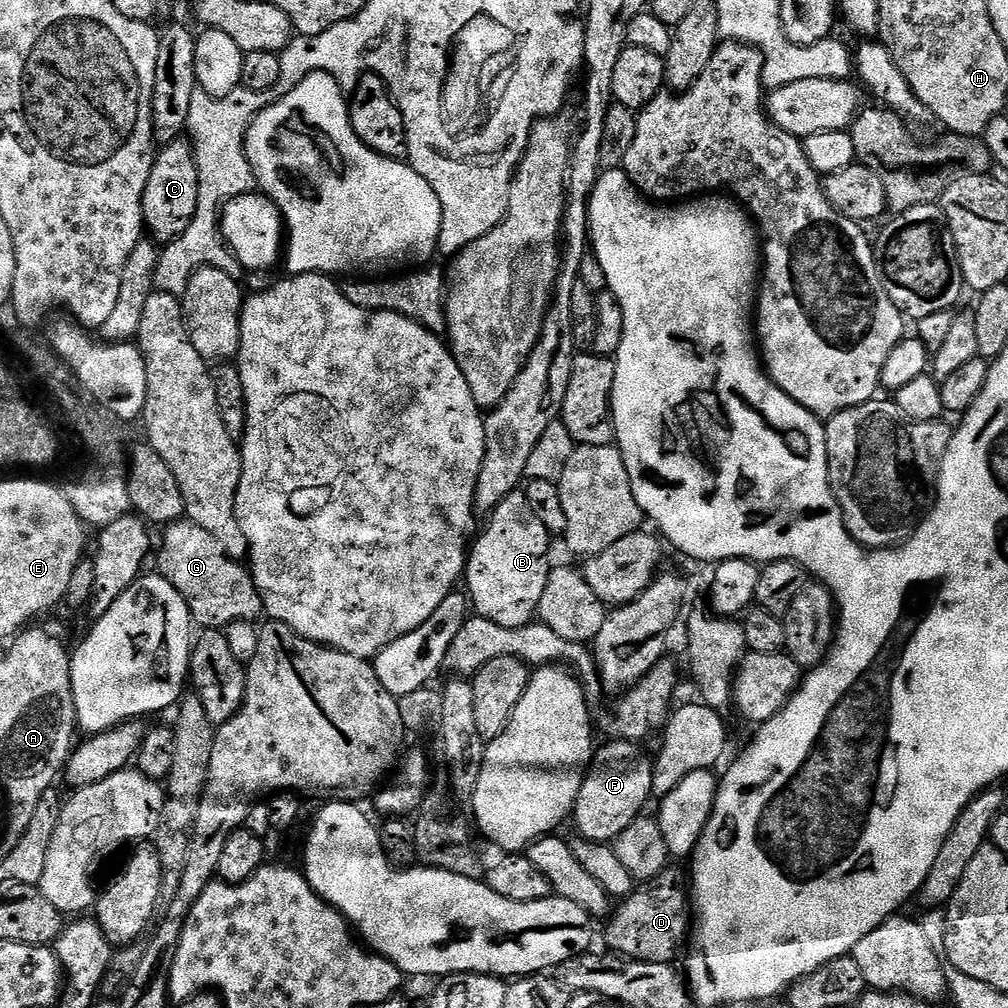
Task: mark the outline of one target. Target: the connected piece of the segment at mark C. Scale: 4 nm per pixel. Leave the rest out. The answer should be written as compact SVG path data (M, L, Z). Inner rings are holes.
M191 139L175 140L157 151L150 178L146 182L146 190L142 194L144 226L147 235L157 245L172 244L182 234L186 234L186 226L194 222L194 214L198 210L199 185L198 162Z

